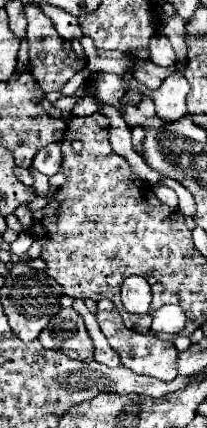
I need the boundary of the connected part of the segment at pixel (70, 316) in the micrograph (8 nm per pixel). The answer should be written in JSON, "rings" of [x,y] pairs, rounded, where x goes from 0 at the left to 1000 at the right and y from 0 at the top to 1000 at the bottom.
{"rings":[[[300,720],[184,785],[213,813],[290,818],[396,846],[454,841],[454,799],[425,785],[396,738],[357,720]]]}

